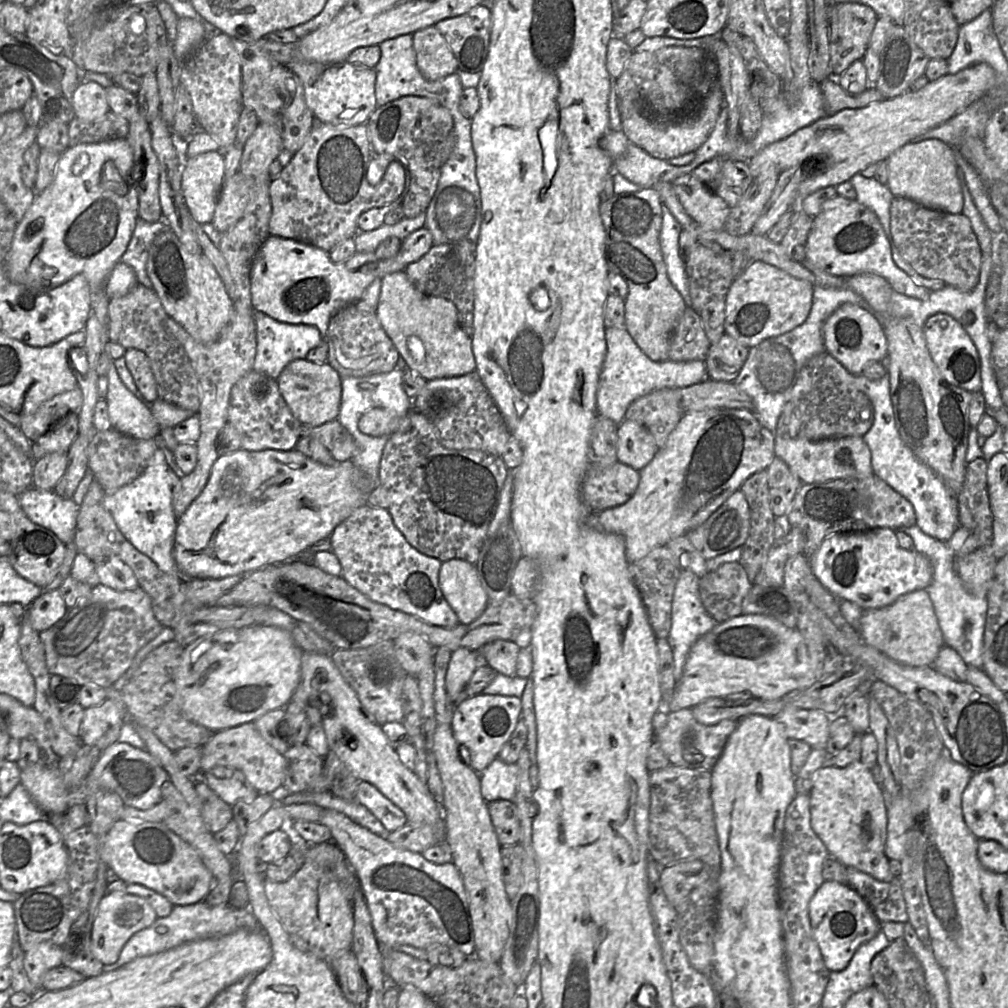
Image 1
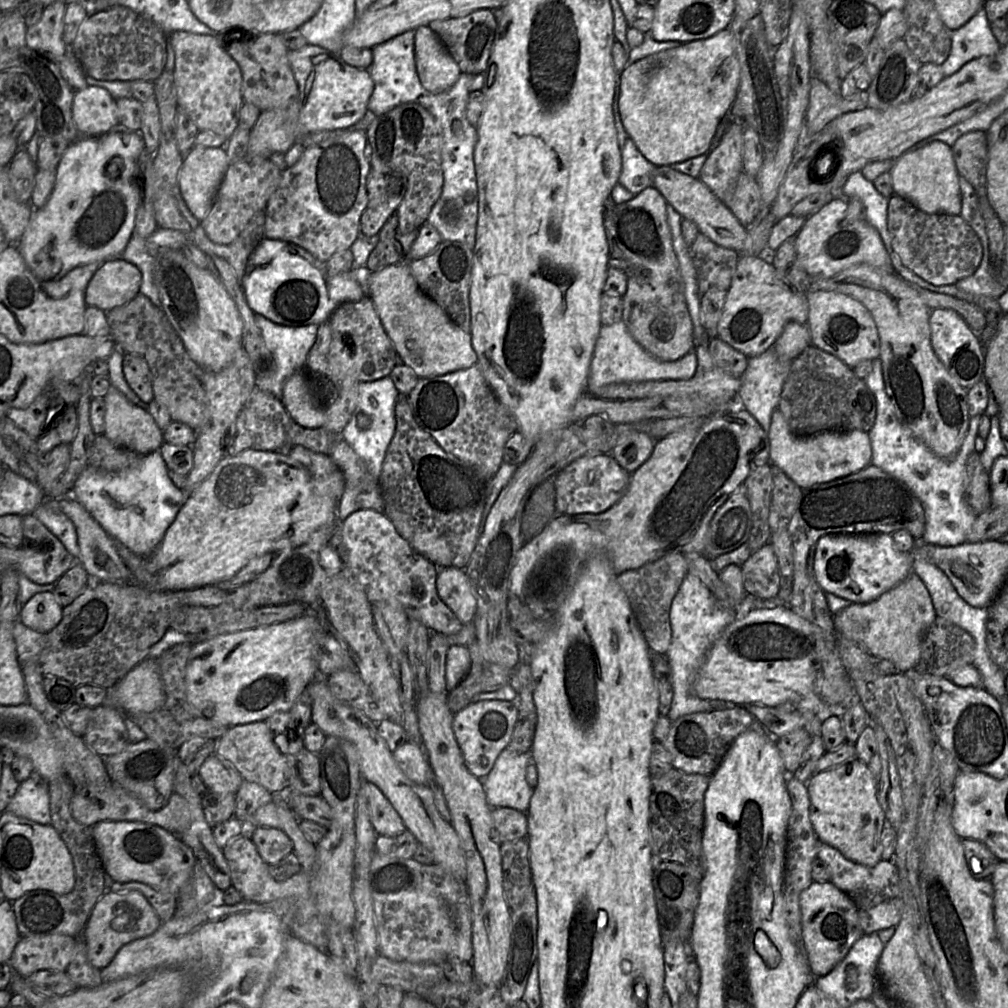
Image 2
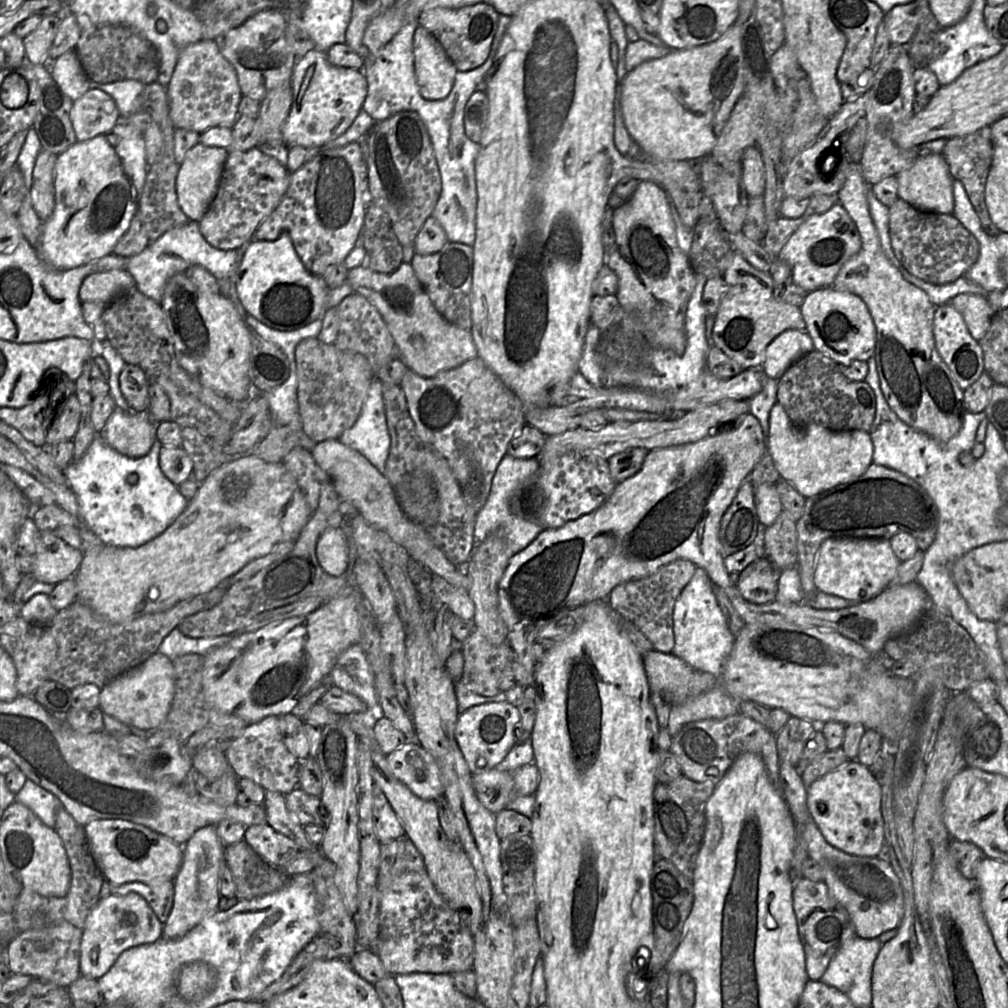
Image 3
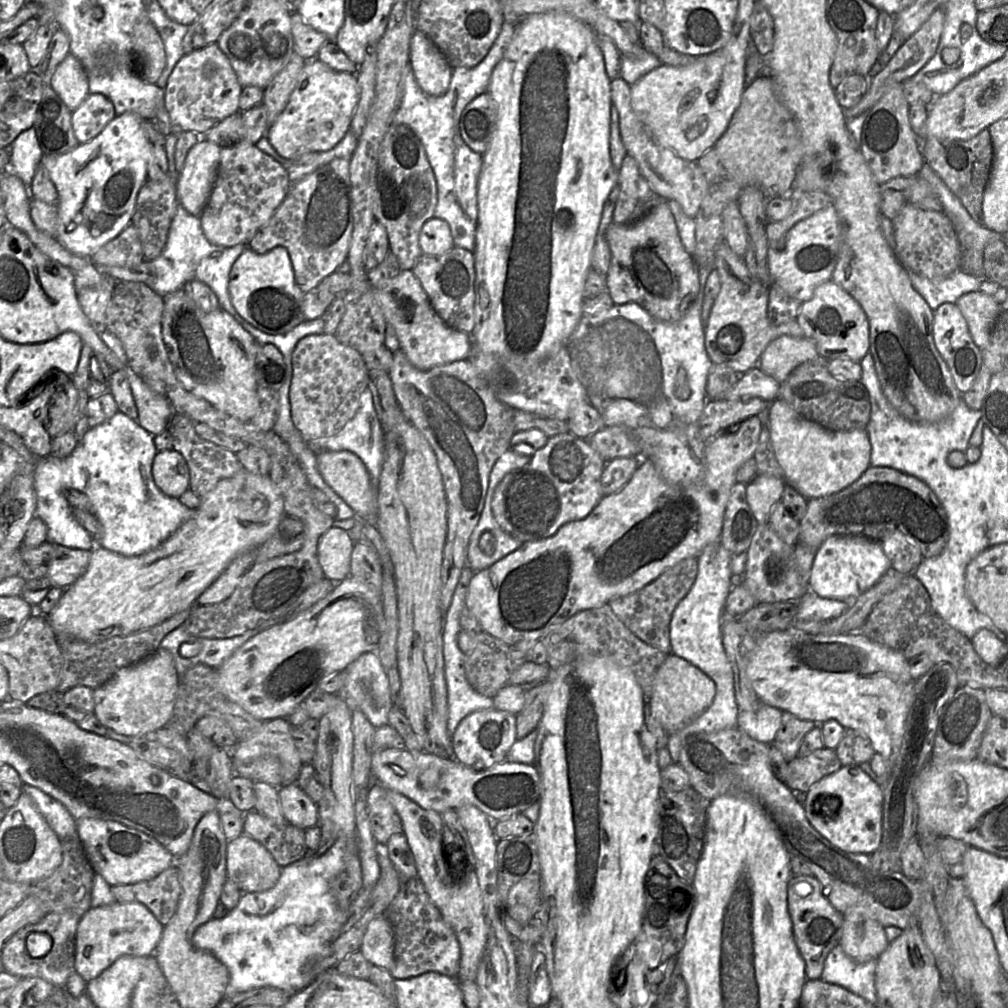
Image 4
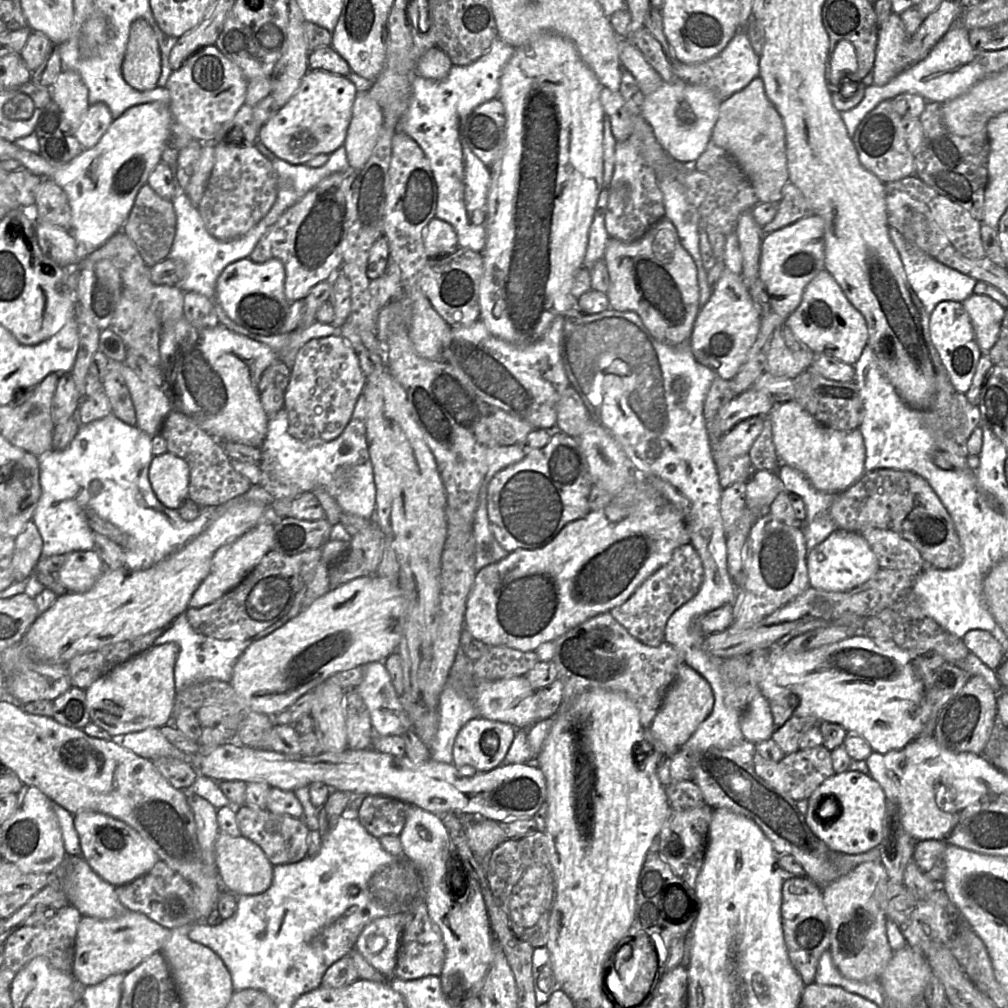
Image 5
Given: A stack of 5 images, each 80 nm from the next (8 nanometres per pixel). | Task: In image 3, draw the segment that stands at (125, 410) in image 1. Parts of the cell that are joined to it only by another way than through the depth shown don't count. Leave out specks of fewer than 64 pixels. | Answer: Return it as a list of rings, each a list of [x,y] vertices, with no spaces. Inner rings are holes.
[[[116,408],[100,432],[100,437],[120,454],[141,458],[149,453],[156,441],[156,424],[146,412]]]

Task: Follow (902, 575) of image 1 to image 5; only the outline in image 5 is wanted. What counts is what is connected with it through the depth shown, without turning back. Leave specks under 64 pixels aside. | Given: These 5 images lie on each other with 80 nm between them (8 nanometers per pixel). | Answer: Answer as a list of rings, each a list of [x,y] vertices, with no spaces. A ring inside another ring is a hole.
[[[836,529],[806,556],[809,586],[830,591],[845,592],[868,581],[880,569],[878,560],[860,533]]]

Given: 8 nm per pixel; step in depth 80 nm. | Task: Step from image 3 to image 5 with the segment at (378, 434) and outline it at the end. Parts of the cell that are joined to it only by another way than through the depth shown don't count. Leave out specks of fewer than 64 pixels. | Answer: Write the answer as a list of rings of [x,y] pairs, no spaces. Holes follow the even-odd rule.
[[[360,396],[351,420],[333,440],[312,441],[296,439],[288,433],[289,419],[285,408],[275,413],[268,422],[267,435],[260,446],[262,462],[258,484],[274,499],[295,498],[318,488],[325,489],[343,511],[374,520],[376,486],[369,455],[365,418],[365,398]]]

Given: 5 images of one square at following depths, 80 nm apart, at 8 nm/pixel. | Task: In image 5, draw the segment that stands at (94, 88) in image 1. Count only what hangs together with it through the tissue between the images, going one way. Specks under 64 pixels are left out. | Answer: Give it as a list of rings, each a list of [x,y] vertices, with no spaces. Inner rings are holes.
[[[103,102],[89,105],[79,127],[74,130],[74,136],[83,149],[90,149],[98,143],[113,120],[109,108]]]

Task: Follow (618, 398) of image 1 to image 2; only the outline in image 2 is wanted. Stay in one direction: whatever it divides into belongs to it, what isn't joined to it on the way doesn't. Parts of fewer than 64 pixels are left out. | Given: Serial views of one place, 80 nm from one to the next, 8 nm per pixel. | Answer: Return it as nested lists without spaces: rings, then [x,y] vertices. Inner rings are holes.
[[[623,320],[602,325],[597,338],[588,374],[589,394],[613,383],[634,383],[664,380],[689,380],[697,370],[696,347],[675,361],[662,361],[649,354],[630,334]]]

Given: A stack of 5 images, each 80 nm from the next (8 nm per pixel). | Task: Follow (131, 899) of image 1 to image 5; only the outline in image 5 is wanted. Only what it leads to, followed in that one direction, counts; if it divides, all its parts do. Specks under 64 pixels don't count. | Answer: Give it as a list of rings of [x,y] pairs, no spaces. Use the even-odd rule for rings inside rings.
[[[126,910],[112,919],[82,916],[77,928],[72,976],[89,986],[110,975],[128,973],[153,953],[161,952],[169,935],[169,929],[136,911]]]

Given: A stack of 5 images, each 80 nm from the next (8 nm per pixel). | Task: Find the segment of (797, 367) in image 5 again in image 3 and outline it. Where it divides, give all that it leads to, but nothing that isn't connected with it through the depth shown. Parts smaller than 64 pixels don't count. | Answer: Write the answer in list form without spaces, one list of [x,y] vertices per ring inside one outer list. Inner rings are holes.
[[[785,330],[767,347],[761,370],[766,376],[780,380],[795,361],[814,349],[813,340],[807,332]]]

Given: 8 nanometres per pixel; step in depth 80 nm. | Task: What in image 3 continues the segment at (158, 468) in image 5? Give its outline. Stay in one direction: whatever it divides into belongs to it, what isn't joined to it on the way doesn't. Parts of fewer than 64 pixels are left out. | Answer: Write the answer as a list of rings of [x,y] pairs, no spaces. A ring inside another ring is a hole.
[[[161,446],[159,466],[163,474],[176,486],[192,476],[192,460],[181,447]]]

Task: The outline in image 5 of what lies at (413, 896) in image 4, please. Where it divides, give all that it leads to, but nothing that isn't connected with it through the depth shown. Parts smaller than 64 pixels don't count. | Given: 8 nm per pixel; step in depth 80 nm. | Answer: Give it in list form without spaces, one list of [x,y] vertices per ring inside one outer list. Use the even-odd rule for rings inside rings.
[[[422,900],[412,911],[411,920],[402,933],[393,976],[404,980],[428,975],[440,976],[444,959],[445,946],[441,934],[429,917],[425,900]]]

